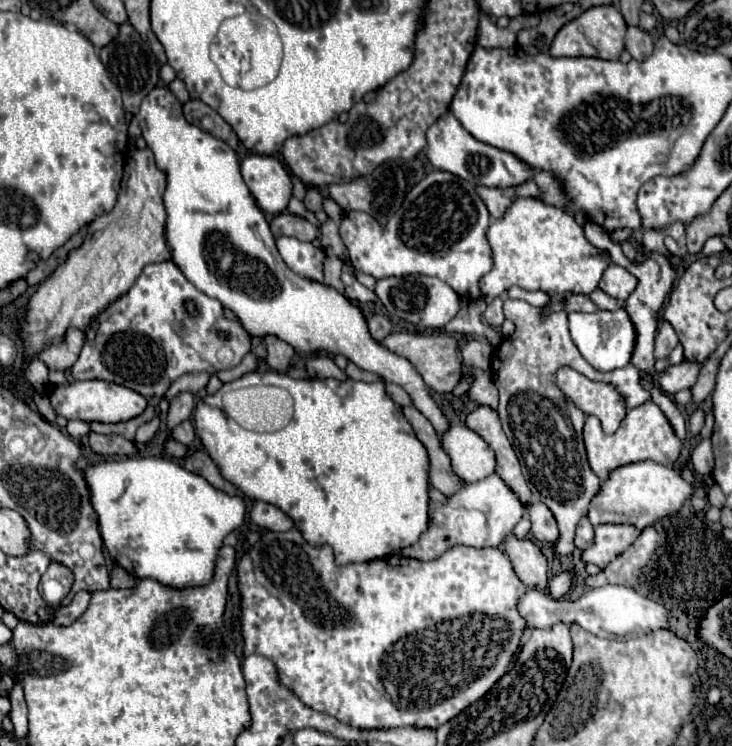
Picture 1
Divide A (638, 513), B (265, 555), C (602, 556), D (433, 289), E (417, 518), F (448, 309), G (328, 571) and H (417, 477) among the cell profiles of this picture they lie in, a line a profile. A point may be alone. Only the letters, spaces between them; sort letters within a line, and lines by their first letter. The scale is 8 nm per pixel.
A
B G
C
D F
E H

